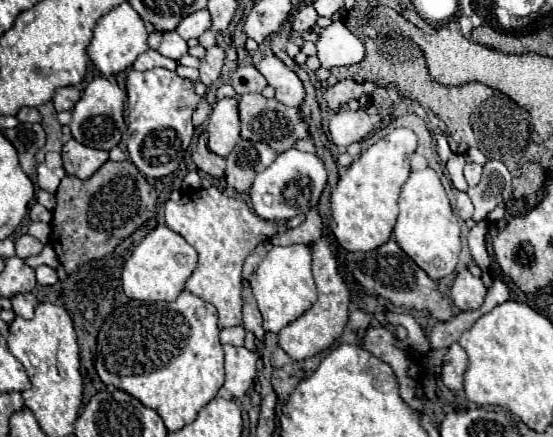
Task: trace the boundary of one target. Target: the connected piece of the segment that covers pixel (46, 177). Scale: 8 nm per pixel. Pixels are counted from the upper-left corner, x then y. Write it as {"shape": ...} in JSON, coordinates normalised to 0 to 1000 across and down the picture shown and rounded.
{"shape":[[[80,371],[69,375],[69,412],[65,416],[69,416],[69,426],[76,435],[83,435],[90,444],[98,444],[105,435],[105,426],[108,426],[108,416],[112,416],[116,403],[119,403],[119,389],[116,384],[90,389],[90,384],[83,384]]]}

